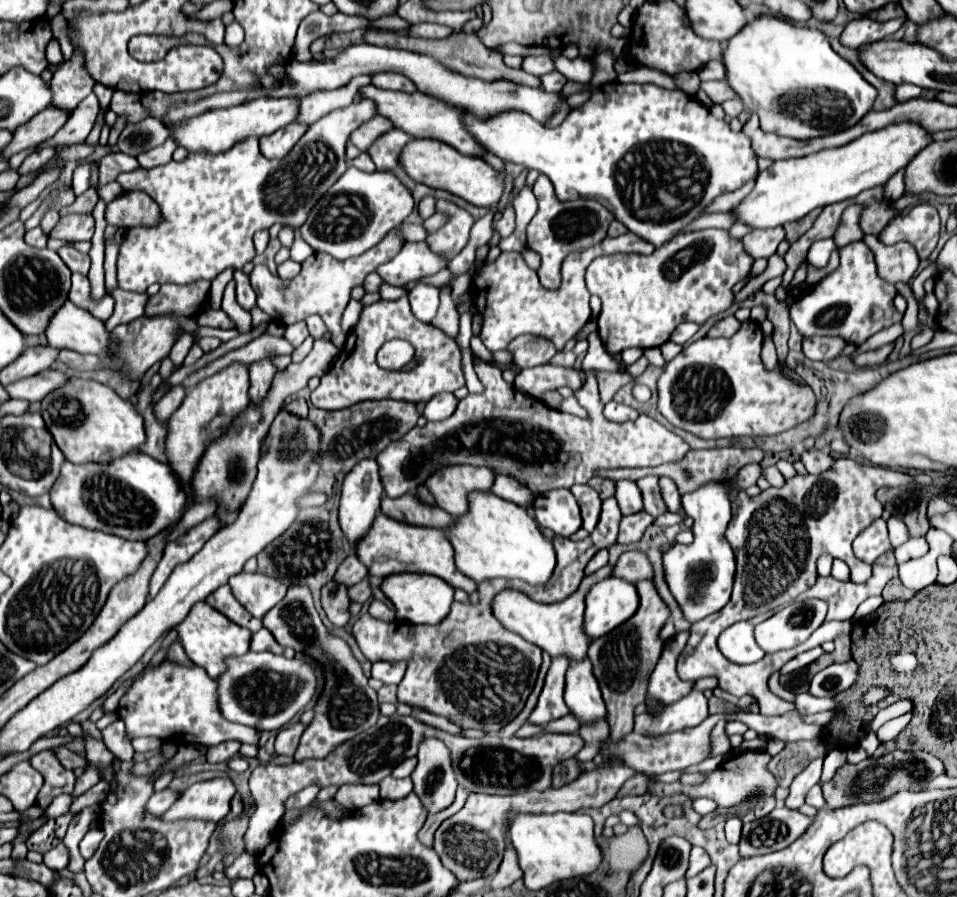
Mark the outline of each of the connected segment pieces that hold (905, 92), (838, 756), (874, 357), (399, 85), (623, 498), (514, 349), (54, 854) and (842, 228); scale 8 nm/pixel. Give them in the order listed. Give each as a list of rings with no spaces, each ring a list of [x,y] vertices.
[[[900,84],[894,92],[896,102],[906,102],[906,100],[912,100],[916,96],[922,96],[922,90],[918,86],[912,86],[912,84]]]
[[[830,750],[826,754],[826,758],[824,758],[824,768],[822,768],[822,780],[820,780],[820,784],[832,780],[834,772],[840,766],[844,766],[844,764],[846,764],[846,752],[844,750]]]
[[[886,344],[886,346],[882,346],[882,348],[876,348],[876,350],[870,350],[870,352],[862,352],[862,354],[858,354],[856,358],[854,358],[854,364],[858,366],[858,368],[872,368],[872,366],[880,366],[880,364],[884,364],[886,362],[886,358],[888,358],[888,354],[892,352],[892,344]]]
[[[378,72],[372,76],[372,84],[384,90],[400,90],[400,92],[414,92],[416,84],[402,74],[396,72]]]
[[[618,480],[616,482],[616,494],[614,494],[622,514],[636,514],[642,510],[642,494],[638,492],[638,486],[630,480]]]
[[[532,334],[518,336],[516,340],[508,344],[506,350],[512,354],[512,362],[518,368],[532,368],[532,366],[548,364],[550,358],[556,354],[554,346],[546,338],[532,336]]]
[[[58,844],[56,848],[48,850],[44,854],[44,864],[48,868],[52,868],[52,870],[58,870],[58,872],[64,870],[66,864],[68,864],[68,850],[66,850],[66,846],[64,844]]]
[[[852,204],[852,206],[848,206],[848,208],[844,210],[842,220],[840,220],[840,226],[838,226],[836,234],[832,236],[832,238],[836,240],[836,244],[838,244],[838,248],[862,240],[864,234],[862,234],[860,224],[858,224],[858,222],[860,222],[860,214],[862,214],[862,210],[864,210],[862,204]]]

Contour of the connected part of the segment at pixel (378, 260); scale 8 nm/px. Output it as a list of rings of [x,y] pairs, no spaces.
[[[394,228],[392,232],[386,234],[386,240],[382,240],[380,244],[370,248],[370,252],[364,252],[358,258],[348,258],[348,260],[340,262],[336,258],[330,258],[324,252],[316,252],[308,260],[302,262],[300,274],[289,281],[284,281],[278,276],[272,276],[268,272],[268,268],[254,266],[254,270],[250,274],[250,284],[252,284],[252,288],[258,296],[258,308],[264,310],[266,314],[270,314],[270,318],[274,322],[280,322],[280,324],[286,322],[286,326],[300,322],[306,316],[318,314],[324,320],[324,324],[328,326],[332,340],[334,340],[334,346],[342,348],[342,344],[346,340],[346,332],[342,330],[340,320],[342,320],[342,312],[344,312],[346,304],[350,302],[352,288],[360,286],[364,282],[364,278],[370,272],[374,272],[380,264],[392,260],[402,246],[404,246],[402,230]]]

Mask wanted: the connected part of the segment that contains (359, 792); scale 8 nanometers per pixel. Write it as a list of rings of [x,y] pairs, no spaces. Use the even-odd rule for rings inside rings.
[[[344,784],[338,788],[334,800],[348,808],[348,810],[358,810],[366,804],[372,804],[376,802],[380,796],[378,796],[378,786],[352,786],[352,784]]]

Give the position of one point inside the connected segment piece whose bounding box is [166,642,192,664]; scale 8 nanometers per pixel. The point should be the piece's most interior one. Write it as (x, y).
(176, 652)

